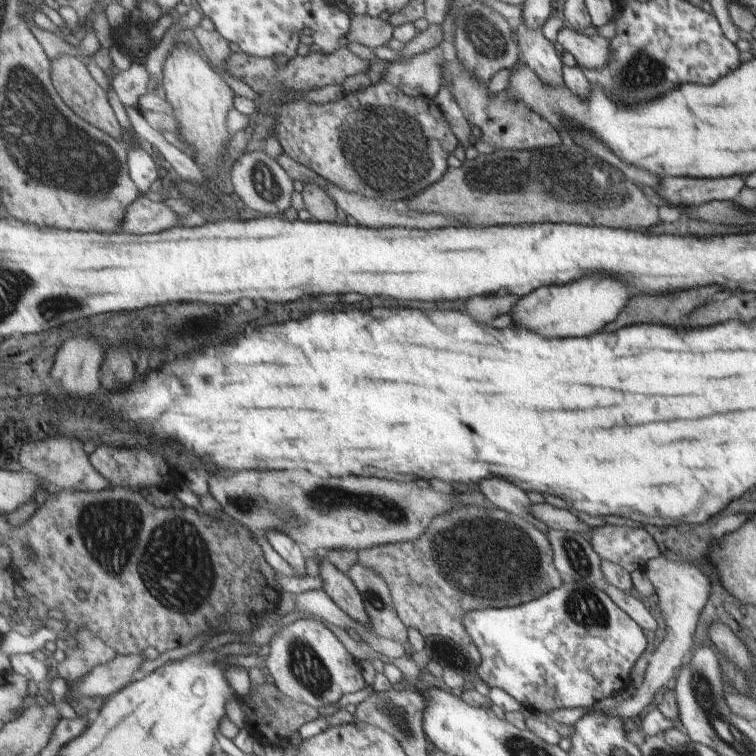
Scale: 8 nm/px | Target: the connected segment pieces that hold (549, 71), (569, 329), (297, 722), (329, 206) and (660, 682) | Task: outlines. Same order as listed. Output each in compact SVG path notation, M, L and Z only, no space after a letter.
M522 22L516 27L522 60L548 84L564 85L563 63L556 43L548 41L542 28L533 29Z
M588 275L584 279L560 288L540 288L536 296L524 296L516 306L512 306L512 320L520 326L534 330L536 334L552 336L590 336L612 322L624 308L628 298L626 286L614 277Z
M270 678L256 688L251 686L250 696L240 698L240 702L248 728L261 736L260 742L266 747L283 746L283 743L290 741L302 725L319 717L318 709L304 702L292 700Z
M306 183L301 193L305 209L310 212L312 220L325 223L339 222L337 204L321 186Z
M661 554L646 562L645 572L650 582L655 586L655 593L659 598L659 601L655 604L658 604L660 610L662 610L666 622L666 635L660 646L652 651L652 664L648 666L645 672L643 683L636 688L637 692L630 700L624 700L621 696L609 697L597 703L592 709L560 709L546 713L559 723L575 725L586 713L593 713L594 711L604 711L609 715L620 715L628 718L641 717L644 708L652 701L657 700L662 689L672 684L683 665L685 657L689 656L694 650L695 639L699 637L700 628L703 624L700 619L700 612L708 602L710 594L709 579L700 568L693 566L690 562L669 561Z

